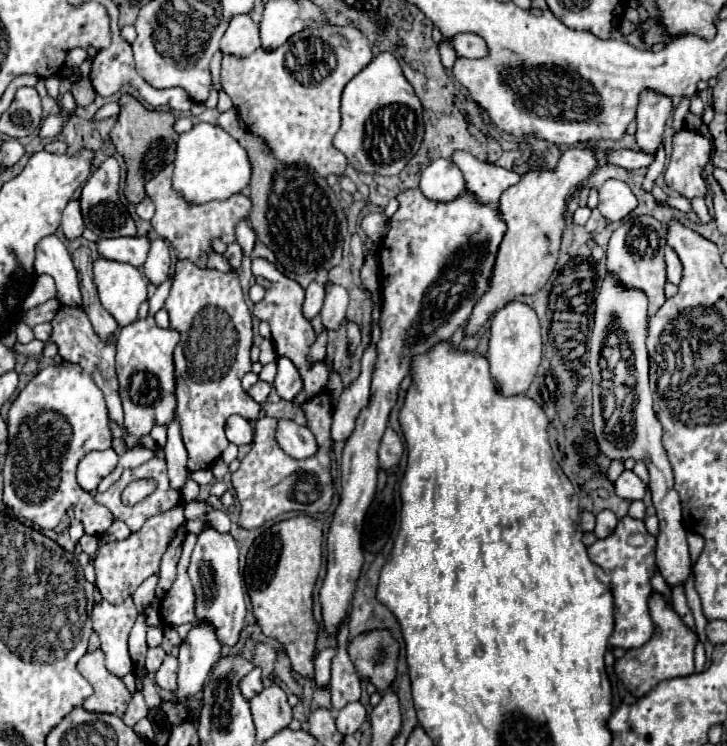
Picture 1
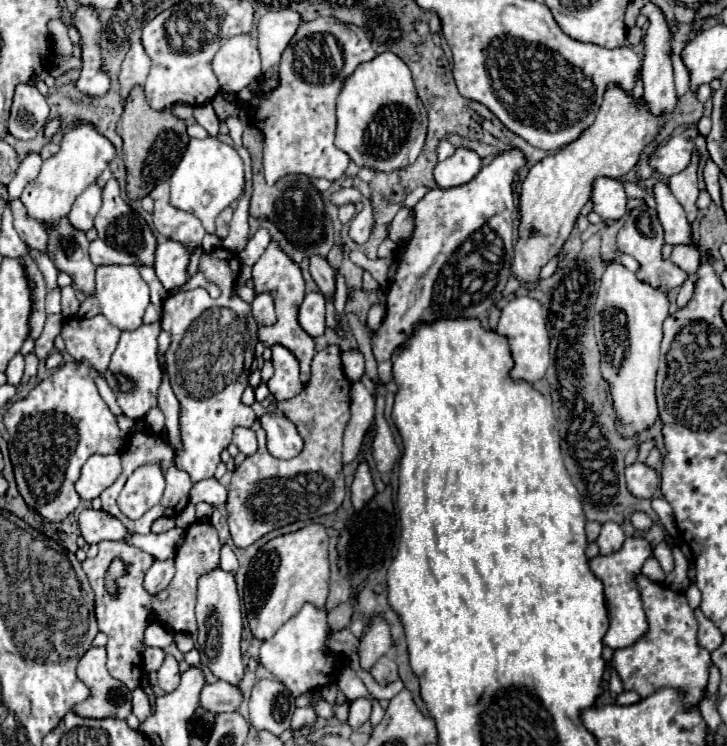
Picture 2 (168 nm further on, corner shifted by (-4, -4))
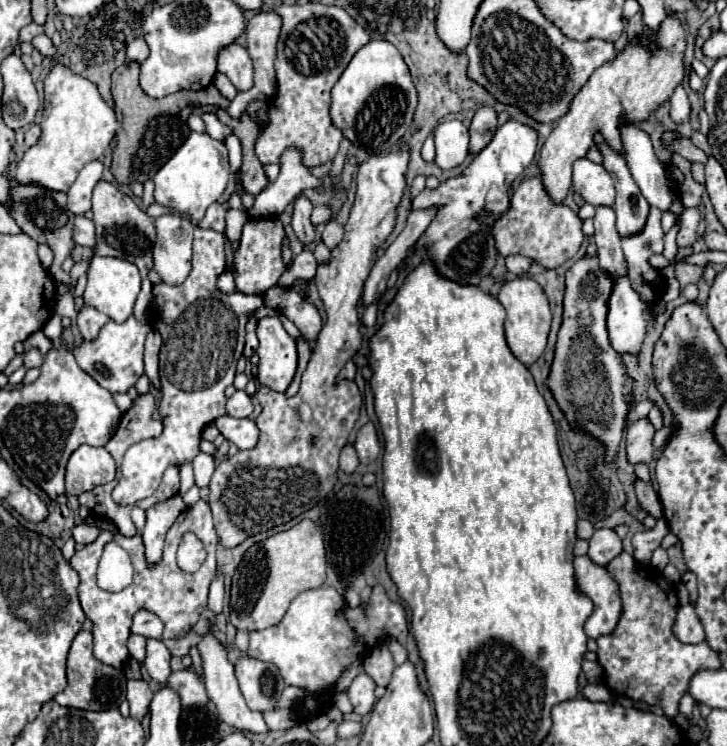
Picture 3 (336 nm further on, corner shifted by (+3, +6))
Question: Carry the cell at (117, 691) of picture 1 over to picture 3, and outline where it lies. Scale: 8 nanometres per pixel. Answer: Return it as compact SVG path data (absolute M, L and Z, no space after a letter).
M79 630L67 658L67 688L59 692L53 700L67 708L79 708L79 710L111 710L119 708L119 704L125 700L125 682L121 670L107 666L99 662L93 656L93 636L91 632Z

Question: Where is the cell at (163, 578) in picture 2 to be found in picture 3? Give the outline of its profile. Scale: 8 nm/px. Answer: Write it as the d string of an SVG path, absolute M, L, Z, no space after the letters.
M177 494L173 498L167 498L165 502L159 502L157 506L151 506L145 510L147 522L141 532L141 538L145 542L145 556L151 564L157 564L161 560L165 534L185 508L187 506L185 506L183 498Z

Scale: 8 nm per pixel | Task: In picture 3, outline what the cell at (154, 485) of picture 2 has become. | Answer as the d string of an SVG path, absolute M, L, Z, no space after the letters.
M195 230L193 240L193 270L187 276L187 280L179 286L169 284L155 284L153 286L153 298L151 298L151 324L159 334L163 336L163 348L161 356L167 356L163 364L159 364L159 378L161 378L161 402L159 402L159 414L163 418L163 432L157 438L147 438L137 444L133 444L121 462L121 480L113 488L113 500L121 506L135 504L147 496L151 496L169 464L183 464L193 462L193 458L199 454L199 440L201 432L207 424L217 420L225 414L225 388L233 384L237 360L243 352L245 342L245 324L247 316L263 306L263 296L259 294L221 294L215 288L215 282L219 274L225 270L225 236L215 230Z

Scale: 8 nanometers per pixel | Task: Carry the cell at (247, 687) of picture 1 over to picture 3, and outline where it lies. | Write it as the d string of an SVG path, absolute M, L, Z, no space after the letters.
M193 670L173 672L165 686L169 686L171 690L175 690L179 694L183 708L203 706L209 700L207 692L205 692L205 686L203 686L203 680L199 680Z

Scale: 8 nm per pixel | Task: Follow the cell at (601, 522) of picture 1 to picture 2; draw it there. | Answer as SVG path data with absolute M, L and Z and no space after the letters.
M604 522L602 532L596 540L596 544L600 546L600 554L610 554L610 552L618 550L622 546L624 538L626 538L626 534L616 522Z

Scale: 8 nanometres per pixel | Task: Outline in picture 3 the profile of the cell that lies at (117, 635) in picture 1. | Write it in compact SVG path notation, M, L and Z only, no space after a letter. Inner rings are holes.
M205 500L195 502L193 506L189 506L171 526L167 538L165 538L165 548L163 548L163 558L159 564L151 566L145 560L145 548L140 535L136 534L133 538L125 538L119 532L111 532L111 530L103 530L99 534L99 538L87 546L83 546L79 552L73 554L71 558L71 566L77 570L79 574L79 602L81 608L85 612L85 616L93 622L93 654L97 660L101 660L103 664L109 664L117 670L123 668L125 660L129 658L127 654L127 638L131 634L131 622L133 622L133 614L141 608L147 608L151 612L155 612L163 624L165 624L165 632L163 632L163 640L165 638L183 638L199 620L201 612L207 610L207 594L209 594L209 584L215 578L217 570L215 570L215 546L217 546L217 534L213 528L213 520L211 520L211 510L207 506ZM185 532L193 532L207 550L207 558L201 564L201 568L193 574L179 570L177 560L175 560L175 552L177 546L183 538ZM107 542L115 542L121 548L125 548L131 556L133 568L135 568L135 576L131 586L127 586L125 590L113 594L113 592L105 592L97 586L95 580L95 572L97 572L97 564L103 552L103 546Z

